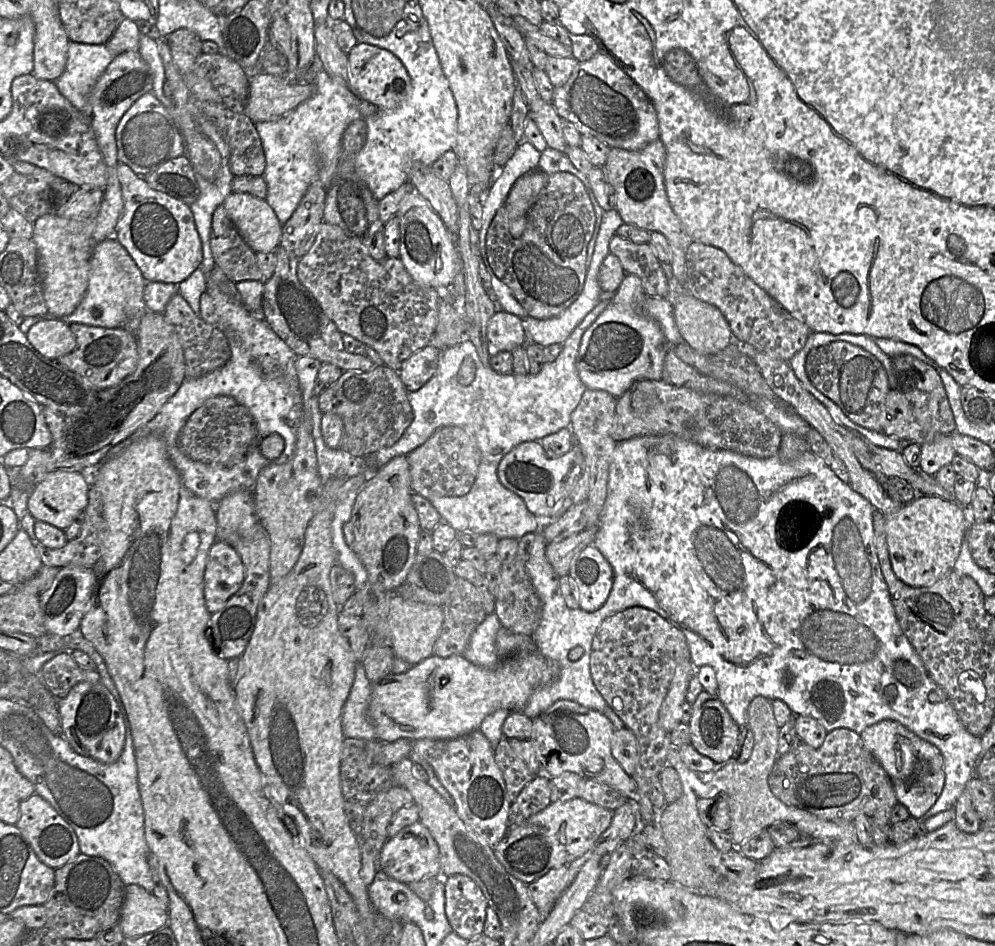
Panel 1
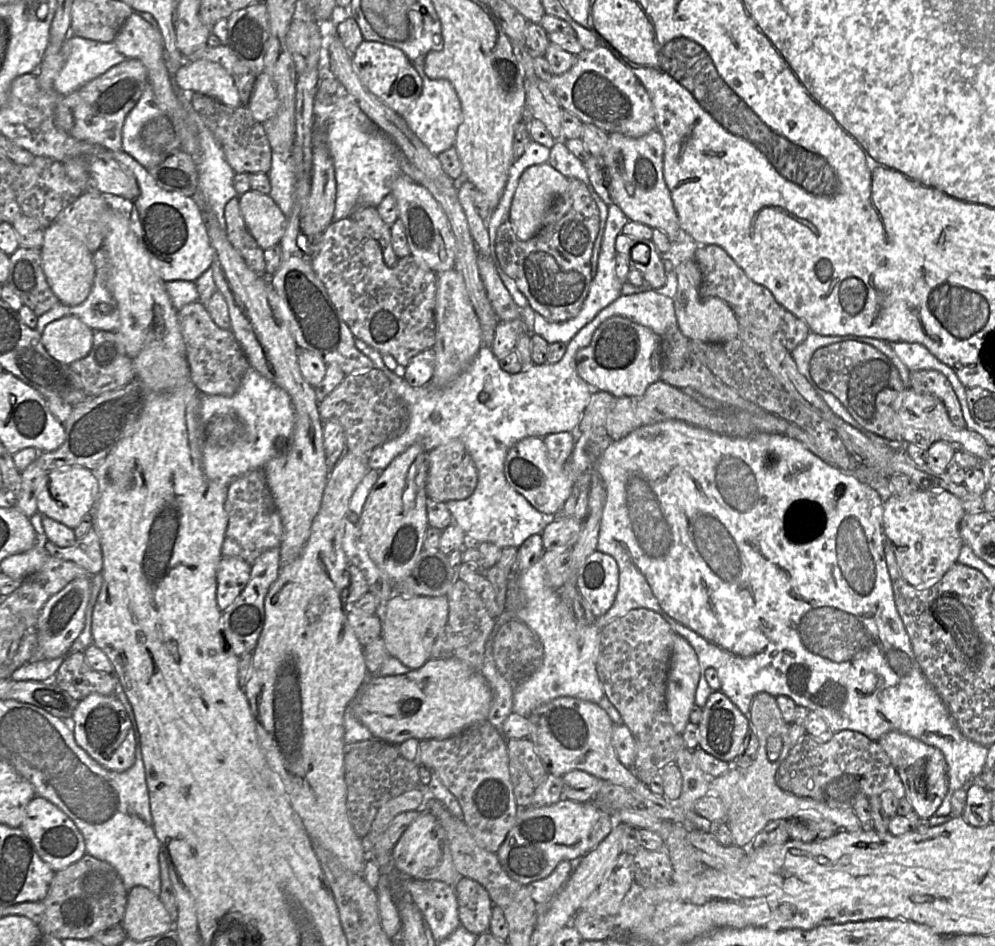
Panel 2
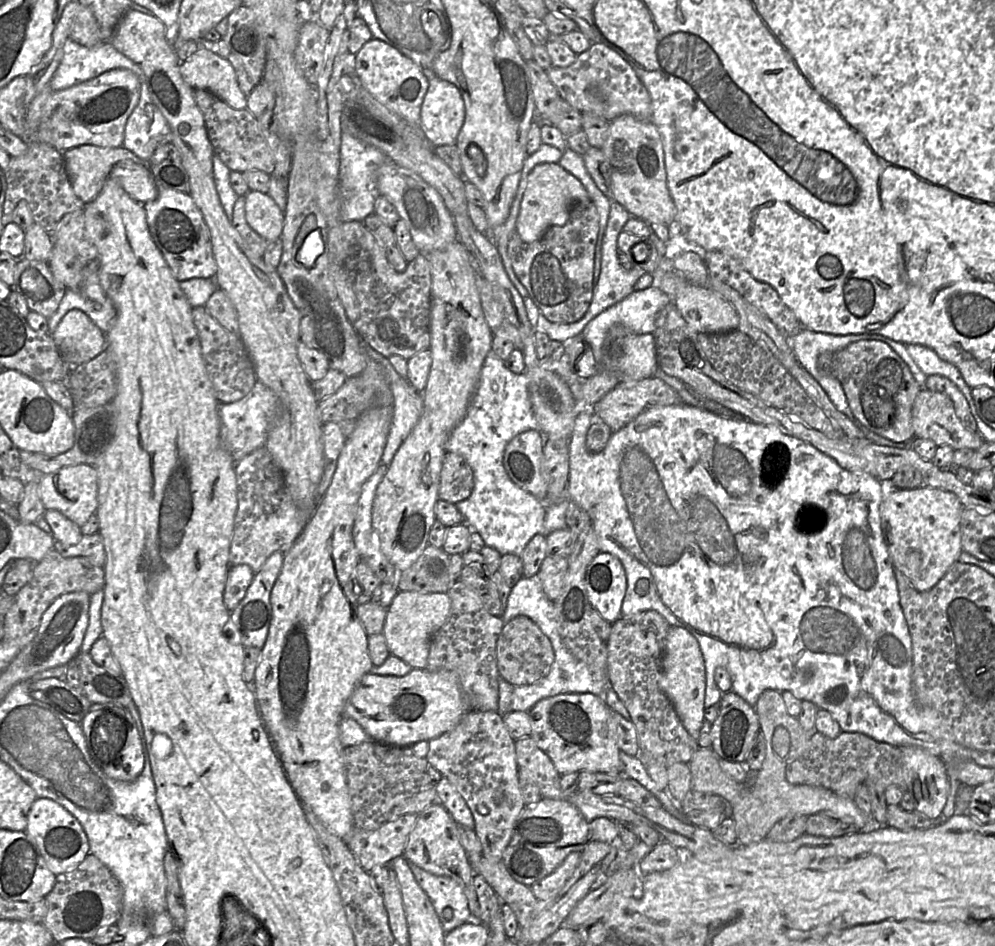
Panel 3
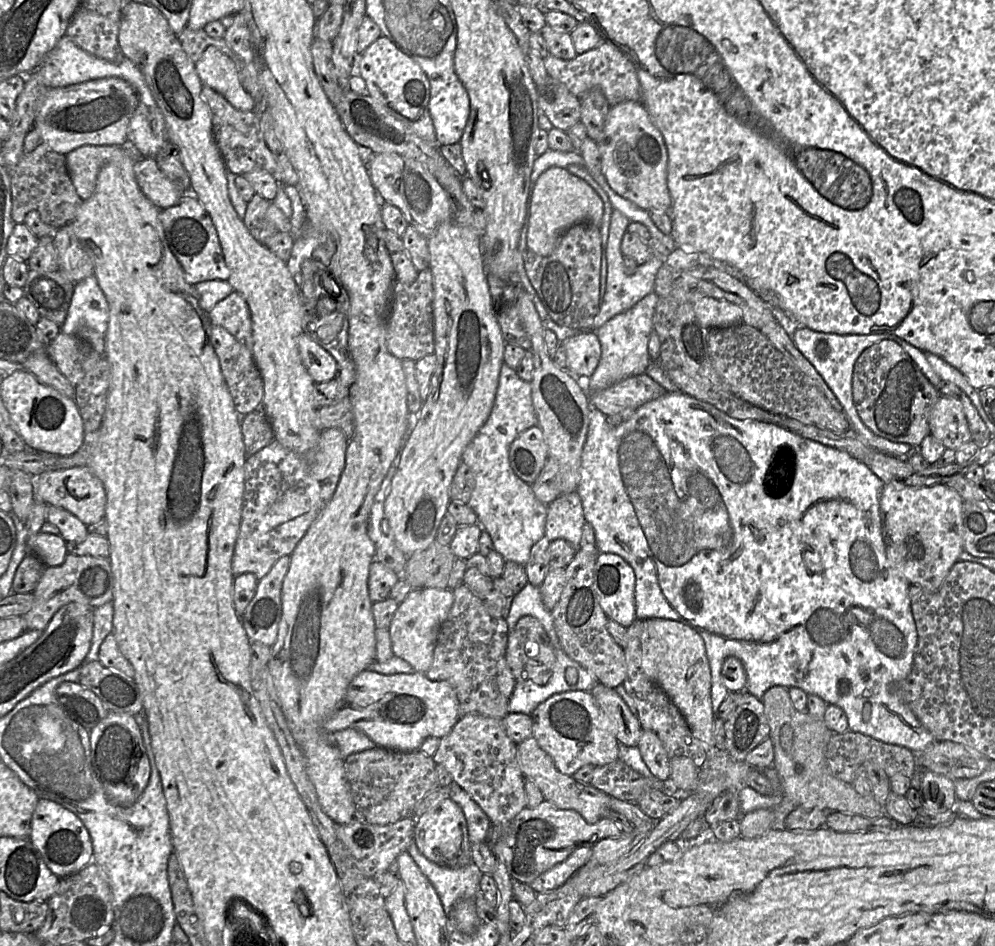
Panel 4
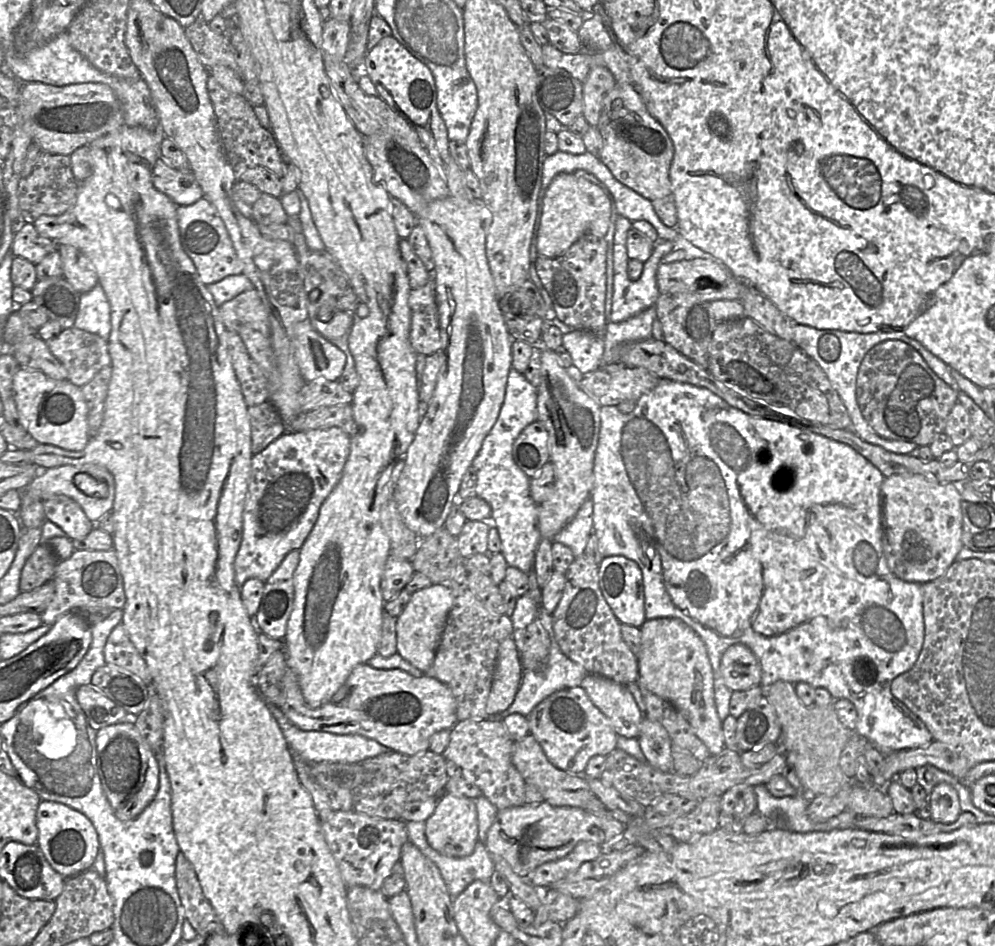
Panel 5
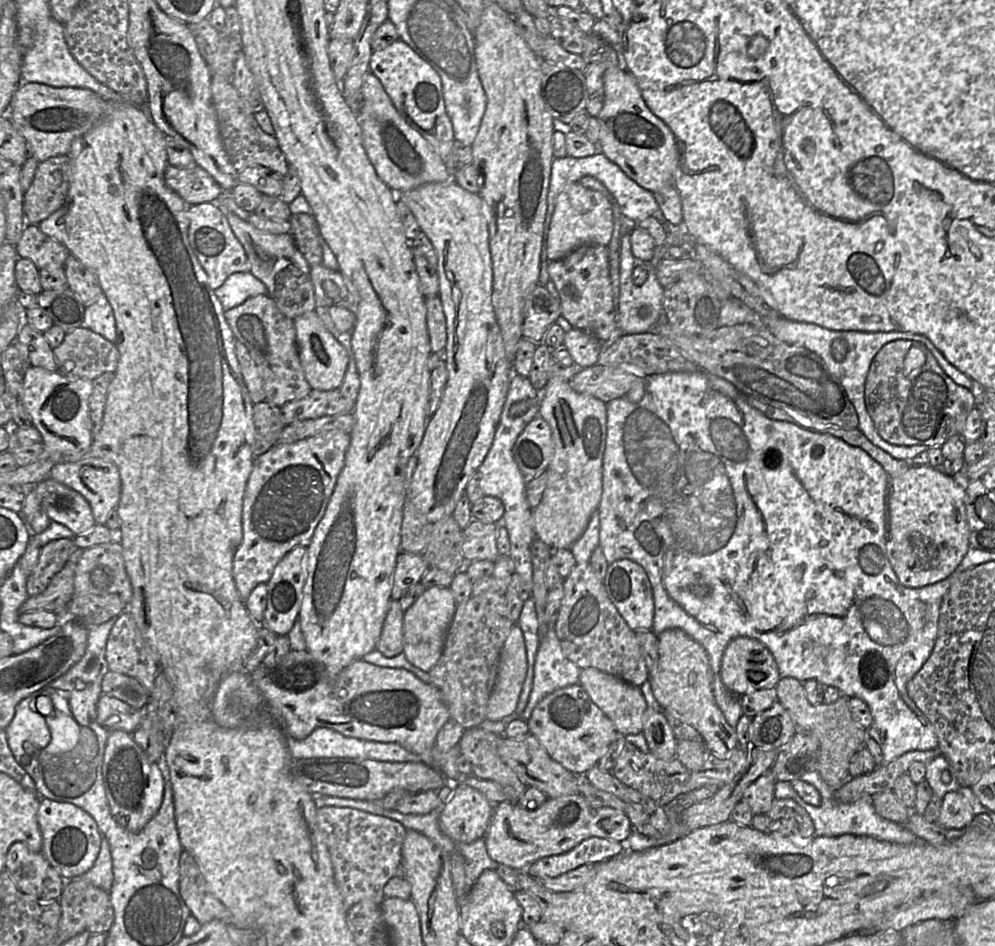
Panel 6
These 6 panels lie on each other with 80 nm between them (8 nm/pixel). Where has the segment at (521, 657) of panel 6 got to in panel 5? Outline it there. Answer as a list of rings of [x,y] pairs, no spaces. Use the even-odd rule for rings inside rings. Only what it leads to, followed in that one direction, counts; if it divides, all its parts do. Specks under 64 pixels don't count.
[[[512,636],[506,638],[499,647],[491,692],[486,705],[489,716],[506,711],[518,692],[523,667],[520,653]]]

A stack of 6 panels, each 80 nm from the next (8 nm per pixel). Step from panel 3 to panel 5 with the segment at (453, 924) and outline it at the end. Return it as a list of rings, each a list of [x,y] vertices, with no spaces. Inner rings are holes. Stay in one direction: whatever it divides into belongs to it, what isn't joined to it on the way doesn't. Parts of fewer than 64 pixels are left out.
[[[425,821],[406,822],[409,840],[433,861],[440,870],[450,896],[454,899],[476,880],[489,881],[495,871],[491,854],[485,842],[477,842],[473,852],[456,858],[441,855],[428,843]]]

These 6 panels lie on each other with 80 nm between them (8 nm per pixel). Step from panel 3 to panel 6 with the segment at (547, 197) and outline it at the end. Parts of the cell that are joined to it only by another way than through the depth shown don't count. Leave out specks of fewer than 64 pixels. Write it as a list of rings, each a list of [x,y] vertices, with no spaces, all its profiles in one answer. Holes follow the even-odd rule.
[[[580,183],[566,185],[558,194],[547,238],[547,259],[560,260],[582,245],[608,246],[613,233],[613,211],[610,202],[600,192],[585,188]]]

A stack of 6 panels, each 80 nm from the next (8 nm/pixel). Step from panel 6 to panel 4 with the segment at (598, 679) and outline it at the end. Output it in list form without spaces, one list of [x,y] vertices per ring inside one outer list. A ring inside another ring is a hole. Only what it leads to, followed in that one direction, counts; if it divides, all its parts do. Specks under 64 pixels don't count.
[[[597,682],[590,693],[612,724],[619,744],[638,746],[643,729],[637,716],[616,689]]]

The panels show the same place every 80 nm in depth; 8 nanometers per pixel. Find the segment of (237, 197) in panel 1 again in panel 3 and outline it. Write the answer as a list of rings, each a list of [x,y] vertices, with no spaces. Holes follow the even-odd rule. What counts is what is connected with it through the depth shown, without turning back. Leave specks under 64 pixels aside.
[[[253,190],[244,199],[249,226],[268,242],[281,238],[285,216],[277,203],[267,193]]]

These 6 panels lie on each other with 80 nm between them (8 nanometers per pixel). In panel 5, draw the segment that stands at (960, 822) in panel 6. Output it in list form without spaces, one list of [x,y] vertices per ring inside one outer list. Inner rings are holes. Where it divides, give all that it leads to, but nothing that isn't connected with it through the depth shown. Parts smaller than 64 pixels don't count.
[[[945,782],[936,784],[928,796],[931,820],[942,824],[954,823],[962,813],[956,789]]]

